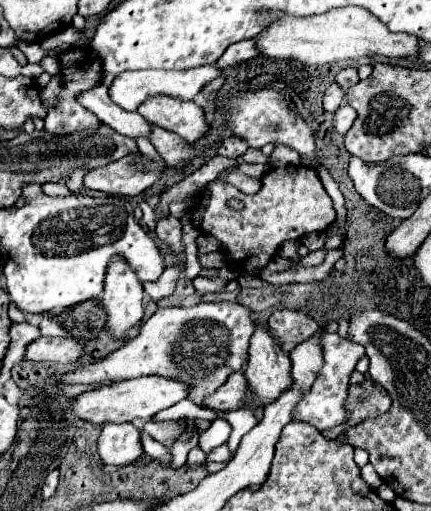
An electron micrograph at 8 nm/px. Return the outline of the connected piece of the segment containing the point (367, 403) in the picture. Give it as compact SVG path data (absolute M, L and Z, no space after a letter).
M366 378L362 384L350 384L348 386L348 397L345 402L348 418L336 428L328 428L324 430L324 436L328 440L336 438L340 432L344 432L344 428L350 428L368 418L368 414L382 414L387 412L391 407L392 401L388 392L378 382L374 382L372 378Z

